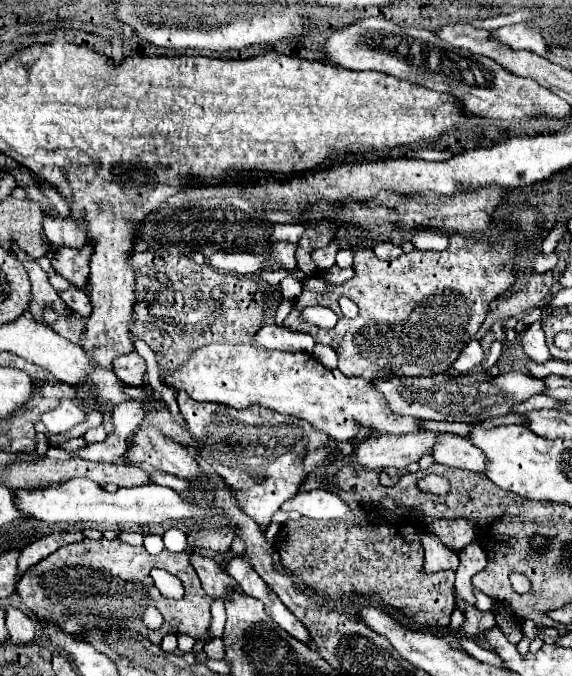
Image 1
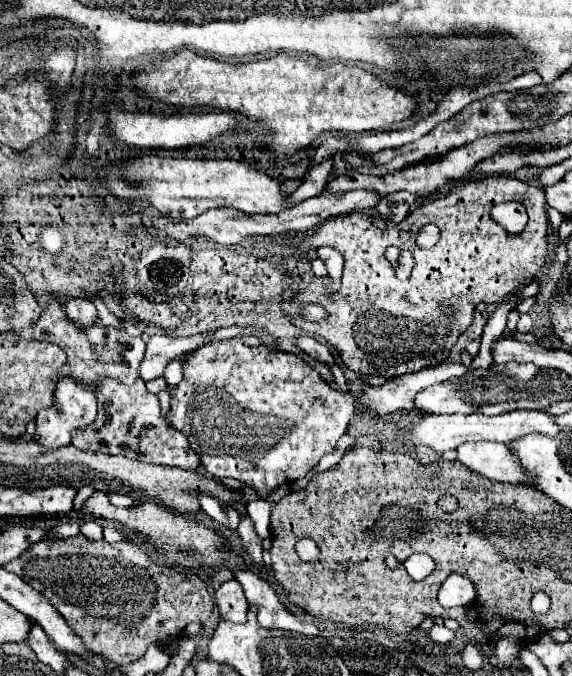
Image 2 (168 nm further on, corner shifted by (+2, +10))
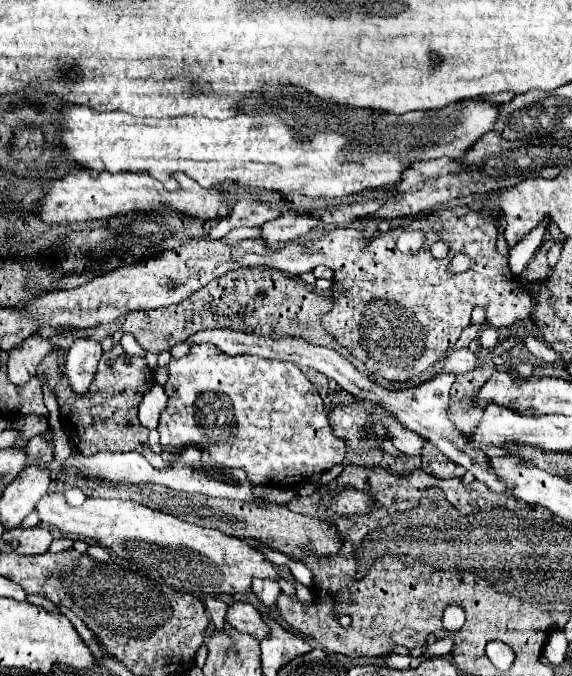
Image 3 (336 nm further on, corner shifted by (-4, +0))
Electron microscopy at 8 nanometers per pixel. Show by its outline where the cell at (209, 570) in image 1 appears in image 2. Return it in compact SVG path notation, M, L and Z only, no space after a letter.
M236 580L224 582L216 590L216 606L222 618L230 622L246 622L246 612L248 612L248 602L244 598L242 586Z

